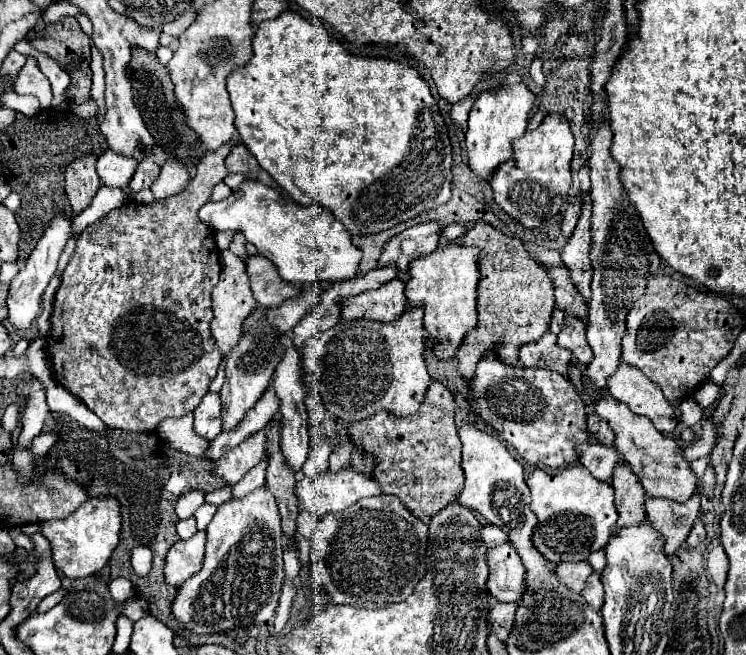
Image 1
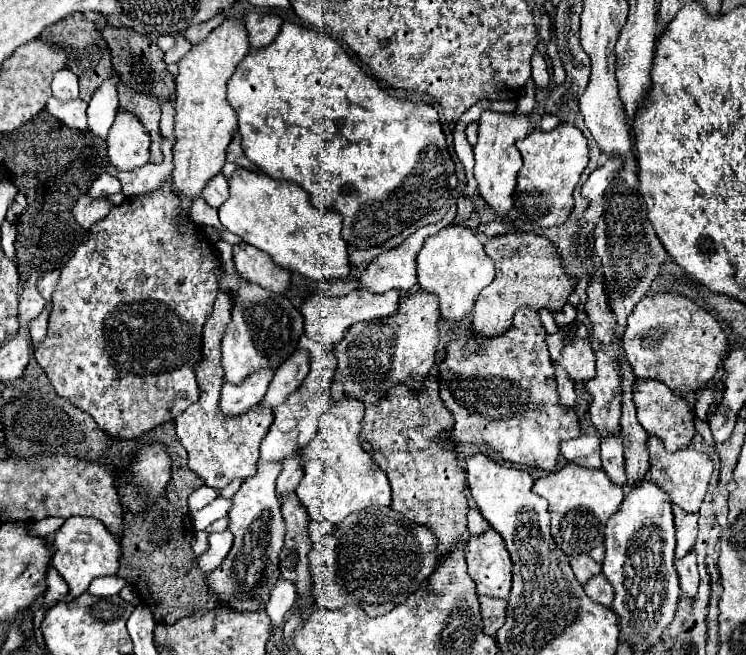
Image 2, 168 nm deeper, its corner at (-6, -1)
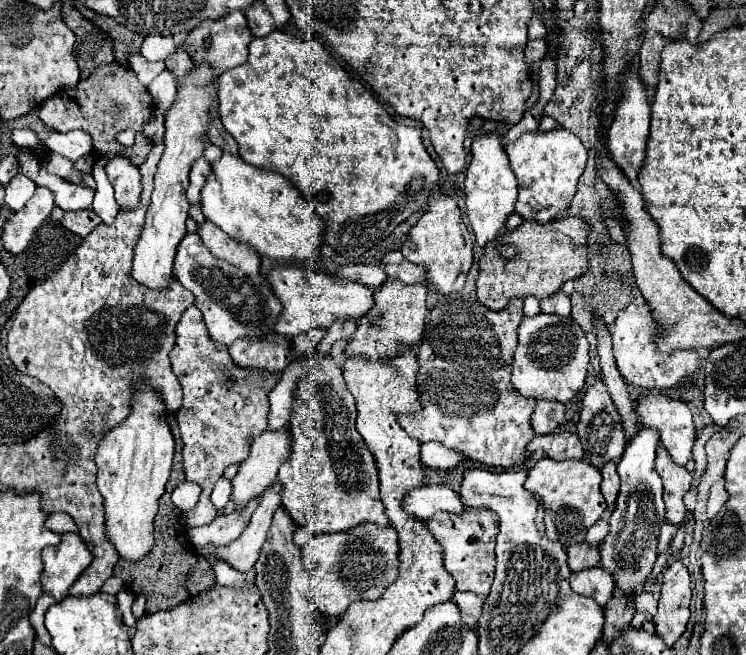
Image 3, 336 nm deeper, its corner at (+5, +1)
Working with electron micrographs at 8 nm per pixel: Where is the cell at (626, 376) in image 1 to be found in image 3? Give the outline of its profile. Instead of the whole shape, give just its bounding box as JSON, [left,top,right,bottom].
[636,393,696,465]

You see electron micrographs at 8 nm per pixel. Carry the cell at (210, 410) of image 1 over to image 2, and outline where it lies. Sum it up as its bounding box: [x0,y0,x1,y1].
[219,369,273,417]

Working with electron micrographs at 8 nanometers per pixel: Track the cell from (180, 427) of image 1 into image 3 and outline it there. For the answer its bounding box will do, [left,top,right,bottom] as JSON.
[170,307,280,529]

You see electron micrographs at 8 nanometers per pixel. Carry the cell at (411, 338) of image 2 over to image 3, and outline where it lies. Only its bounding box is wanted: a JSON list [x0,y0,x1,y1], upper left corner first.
[346,281,426,361]

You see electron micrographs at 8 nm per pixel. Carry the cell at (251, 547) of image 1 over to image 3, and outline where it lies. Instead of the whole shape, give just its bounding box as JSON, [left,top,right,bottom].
[232,429,292,509]

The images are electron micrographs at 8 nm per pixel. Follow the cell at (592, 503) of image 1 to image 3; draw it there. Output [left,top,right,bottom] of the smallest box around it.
[526,459,606,547]

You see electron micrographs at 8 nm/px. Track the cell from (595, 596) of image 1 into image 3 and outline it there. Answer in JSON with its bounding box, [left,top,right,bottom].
[570,569,614,607]

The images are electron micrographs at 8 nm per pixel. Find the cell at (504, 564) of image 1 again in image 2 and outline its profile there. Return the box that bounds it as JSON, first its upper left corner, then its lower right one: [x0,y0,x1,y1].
[465,529,511,599]

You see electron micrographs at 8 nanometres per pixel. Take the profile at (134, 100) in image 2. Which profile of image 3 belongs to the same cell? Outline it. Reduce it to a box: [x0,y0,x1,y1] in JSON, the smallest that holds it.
[40,63,154,167]

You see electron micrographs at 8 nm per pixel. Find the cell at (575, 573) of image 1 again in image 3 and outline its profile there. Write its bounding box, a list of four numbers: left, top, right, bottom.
[568,543,600,571]

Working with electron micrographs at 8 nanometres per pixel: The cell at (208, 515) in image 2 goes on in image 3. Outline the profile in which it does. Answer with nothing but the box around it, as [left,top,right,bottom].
[210,477,232,509]

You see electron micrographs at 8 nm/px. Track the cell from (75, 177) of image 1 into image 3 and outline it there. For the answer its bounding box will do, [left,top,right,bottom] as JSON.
[50,207,100,237]

